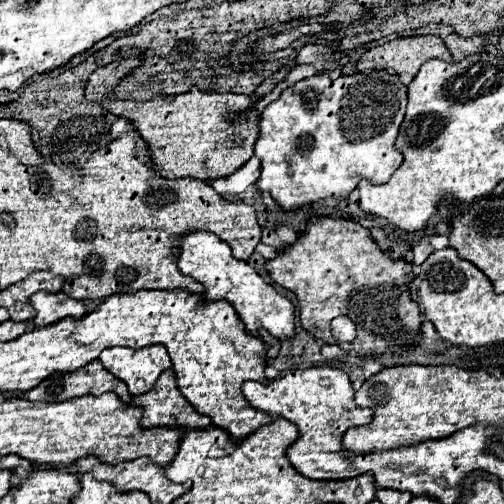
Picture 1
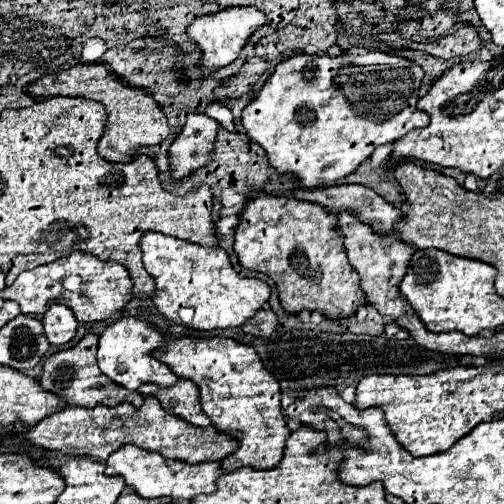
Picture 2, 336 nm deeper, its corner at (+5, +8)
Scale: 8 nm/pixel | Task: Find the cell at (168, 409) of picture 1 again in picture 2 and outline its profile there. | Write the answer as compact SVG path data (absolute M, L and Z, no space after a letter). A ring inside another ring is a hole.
M181 378L175 386L169 386L169 388L163 388L157 384L143 384L139 388L139 394L155 396L169 414L179 416L193 426L203 428L211 424L209 416L205 416L199 402L199 388L191 380Z

